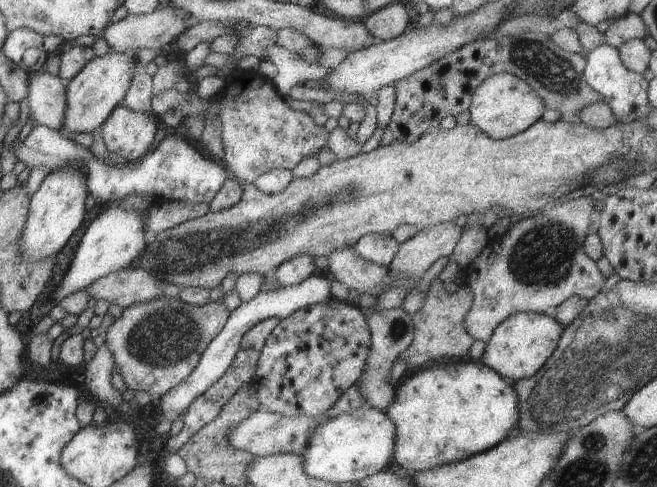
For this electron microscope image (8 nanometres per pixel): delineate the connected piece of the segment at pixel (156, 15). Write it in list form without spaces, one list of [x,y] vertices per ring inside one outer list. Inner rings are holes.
[[[172,4],[168,7],[159,6],[154,12],[143,15],[128,15],[122,20],[111,22],[104,30],[103,37],[114,53],[133,53],[137,50],[159,50],[174,42],[175,38],[190,28],[186,24],[185,10],[178,9]],[[171,7],[176,10],[171,10]]]

